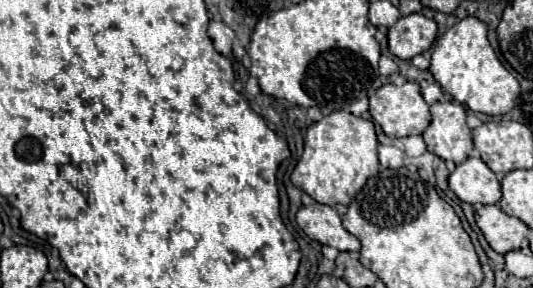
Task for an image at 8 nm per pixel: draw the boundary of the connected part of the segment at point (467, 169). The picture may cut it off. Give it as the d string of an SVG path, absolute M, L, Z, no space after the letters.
M469 158L459 164L449 176L449 188L469 204L497 204L501 200L501 184L481 158Z

